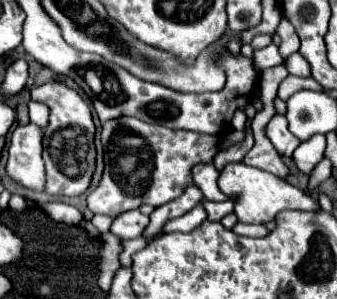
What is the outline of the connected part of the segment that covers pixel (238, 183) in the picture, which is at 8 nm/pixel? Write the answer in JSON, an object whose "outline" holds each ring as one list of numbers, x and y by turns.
{"outline":[[242,162,228,164,220,172,218,186,234,202,234,214,238,216,238,220,248,222,248,224,266,224,274,220,276,214,282,210,312,210,312,212,320,210,320,204,310,194,290,186,286,180,276,178,264,170,248,168]]}

